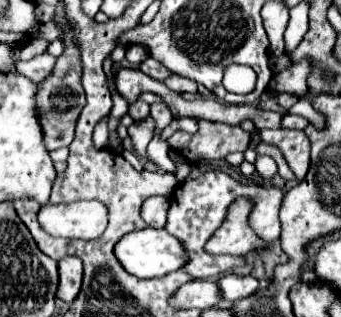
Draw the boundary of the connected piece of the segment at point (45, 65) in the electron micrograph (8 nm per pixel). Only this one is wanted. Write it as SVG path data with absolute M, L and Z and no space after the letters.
M43 53L39 57L33 57L29 61L19 61L17 63L17 69L29 77L33 83L41 83L47 79L47 75L51 75L51 69L55 67L55 61L57 57L49 55L49 53Z

